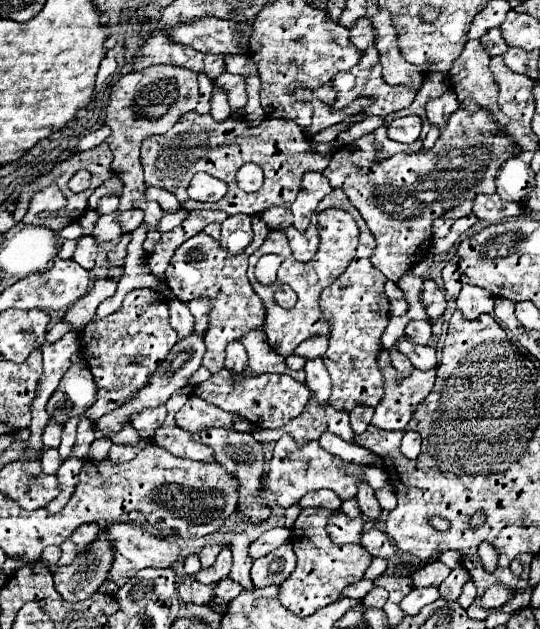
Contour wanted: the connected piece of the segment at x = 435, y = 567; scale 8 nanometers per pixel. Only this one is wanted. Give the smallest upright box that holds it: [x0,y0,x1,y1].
[412,561,450,585]

